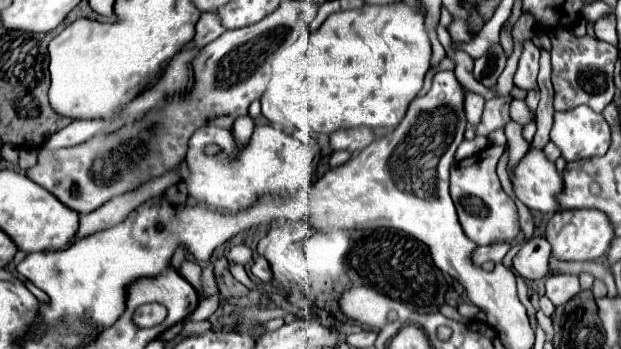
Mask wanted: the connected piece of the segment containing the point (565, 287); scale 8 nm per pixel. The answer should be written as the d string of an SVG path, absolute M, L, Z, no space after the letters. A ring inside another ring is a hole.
M553 274L547 278L545 296L555 306L569 302L577 292L579 292L579 276L577 274Z

